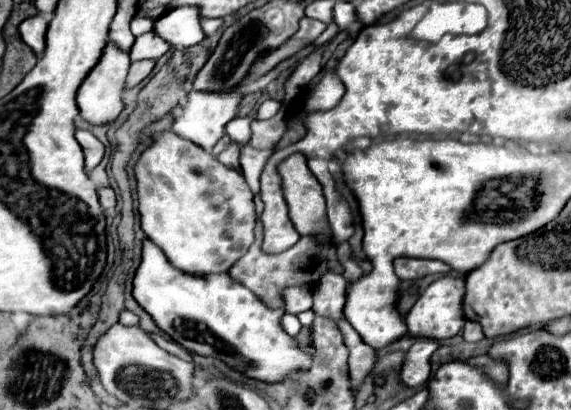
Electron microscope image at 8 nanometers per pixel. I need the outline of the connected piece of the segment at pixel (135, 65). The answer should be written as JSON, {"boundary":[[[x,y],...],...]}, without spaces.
{"boundary":[[[138,60],[138,62],[132,62],[130,74],[128,74],[128,88],[134,88],[144,78],[148,78],[152,74],[154,66],[156,66],[156,60]]]}

